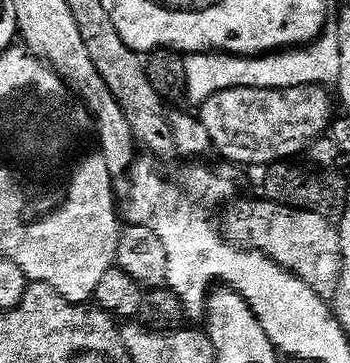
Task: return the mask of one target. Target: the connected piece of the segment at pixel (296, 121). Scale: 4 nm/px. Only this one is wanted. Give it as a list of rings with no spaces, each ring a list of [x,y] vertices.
[[[323,86],[224,89],[200,104],[198,117],[206,126],[215,151],[219,151],[227,163],[268,166],[294,158],[308,143],[323,134],[334,116],[328,93]]]

